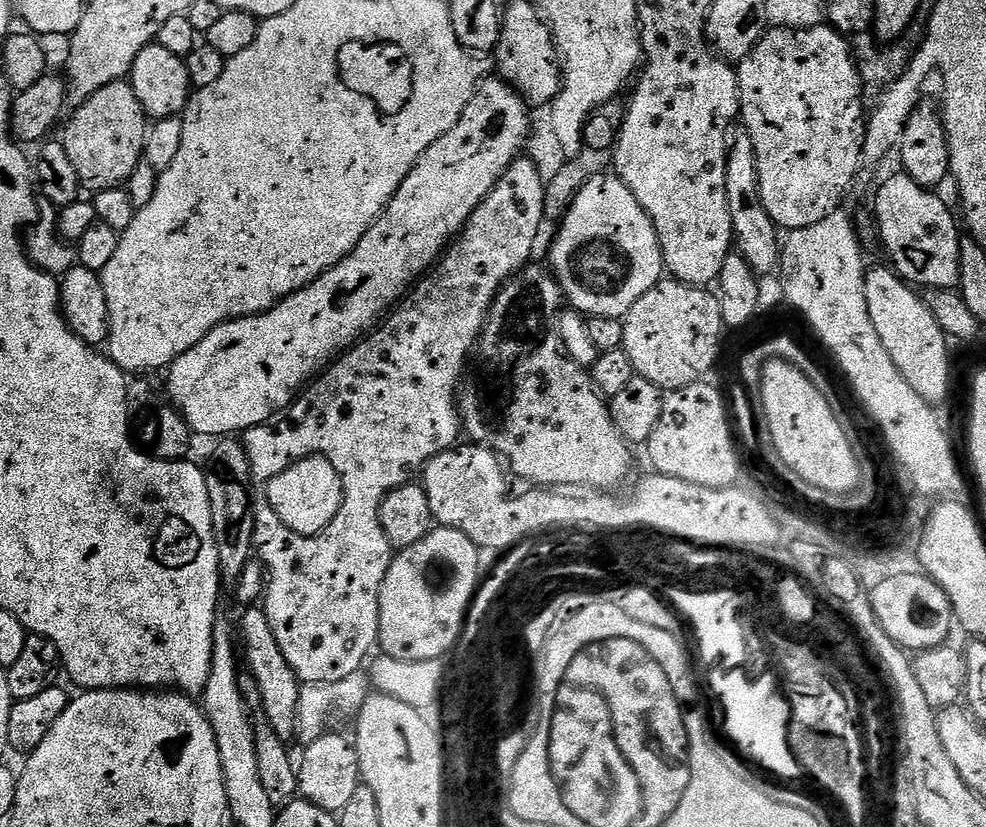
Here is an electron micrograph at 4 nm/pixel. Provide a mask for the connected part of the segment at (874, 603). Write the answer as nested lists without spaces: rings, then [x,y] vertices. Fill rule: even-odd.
[[[897,571],[896,576],[884,582],[871,585],[870,607],[882,630],[894,643],[912,654],[919,654],[928,648],[938,648],[954,629],[954,613],[950,598],[923,571]]]

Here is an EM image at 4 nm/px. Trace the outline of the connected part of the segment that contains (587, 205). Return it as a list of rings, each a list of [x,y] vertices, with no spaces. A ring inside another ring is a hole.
[[[615,174],[590,178],[564,213],[558,228],[560,233],[548,256],[550,268],[559,295],[581,314],[623,318],[634,302],[665,275],[664,255],[652,220]],[[579,260],[580,268],[575,268]]]

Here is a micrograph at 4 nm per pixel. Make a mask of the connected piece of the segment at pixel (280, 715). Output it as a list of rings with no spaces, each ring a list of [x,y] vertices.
[[[263,607],[252,608],[240,620],[238,636],[244,639],[244,656],[248,659],[247,671],[256,680],[260,691],[263,719],[278,735],[291,738],[297,735],[297,712],[299,710],[299,692],[301,681],[296,679],[290,662],[286,662],[286,654],[278,650],[278,638],[274,638],[274,630],[270,630],[270,622],[266,618]]]

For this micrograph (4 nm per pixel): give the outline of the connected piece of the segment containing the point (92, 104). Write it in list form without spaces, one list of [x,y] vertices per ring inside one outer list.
[[[131,83],[107,84],[75,109],[68,129],[62,135],[66,154],[74,162],[81,185],[93,193],[121,187],[142,162],[146,117]]]

